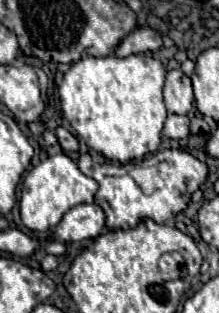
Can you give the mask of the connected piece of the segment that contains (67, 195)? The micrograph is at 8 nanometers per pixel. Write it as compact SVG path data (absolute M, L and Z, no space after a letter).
M60 153L60 155L48 157L40 165L32 167L22 181L20 219L28 229L46 233L62 219L62 215L68 209L72 209L80 203L92 203L96 191L98 191L96 181L92 177L86 177L68 155Z

